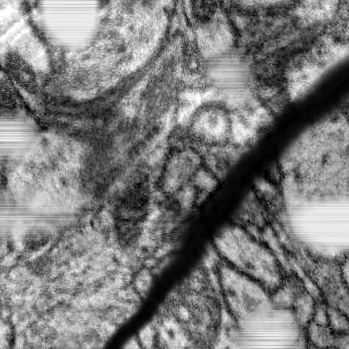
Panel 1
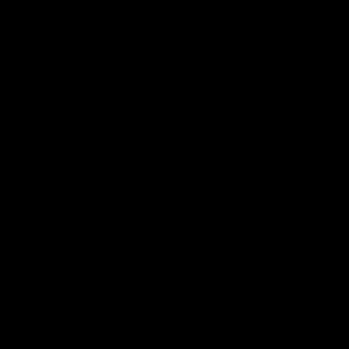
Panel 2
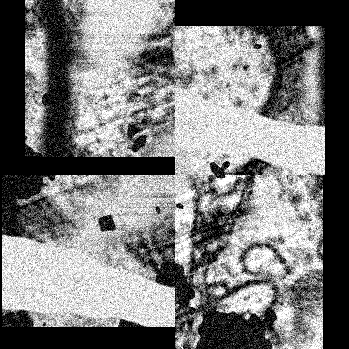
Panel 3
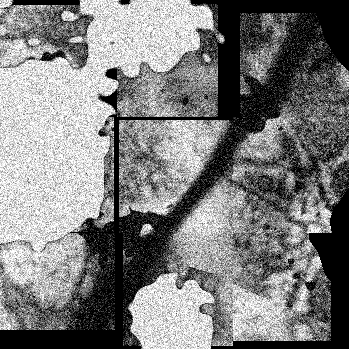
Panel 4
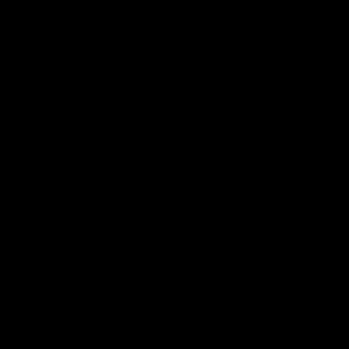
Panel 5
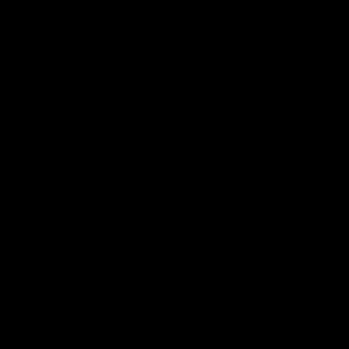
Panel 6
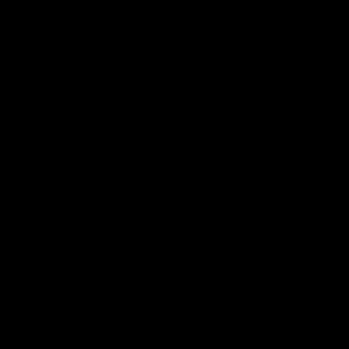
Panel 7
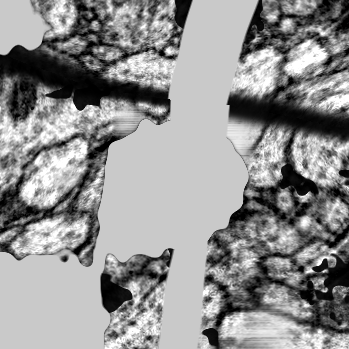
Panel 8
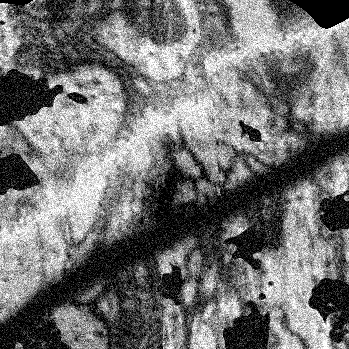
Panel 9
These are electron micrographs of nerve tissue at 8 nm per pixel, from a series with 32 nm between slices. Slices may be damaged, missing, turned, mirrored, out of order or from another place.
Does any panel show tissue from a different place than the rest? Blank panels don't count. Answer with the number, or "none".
8

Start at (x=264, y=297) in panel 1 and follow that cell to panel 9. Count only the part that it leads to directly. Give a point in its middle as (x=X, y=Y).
(x=79, y=328)

